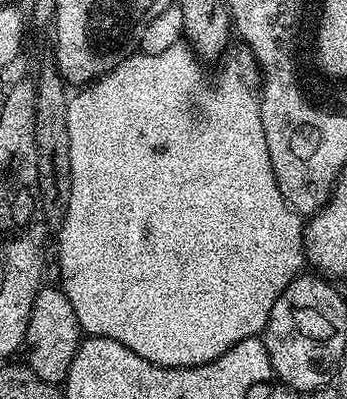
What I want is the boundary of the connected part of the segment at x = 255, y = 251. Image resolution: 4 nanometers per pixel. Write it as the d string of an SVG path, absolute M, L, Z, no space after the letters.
M180 43L173 47L167 48L158 54L149 54L144 51L137 51L132 55L126 56L124 61L117 64L117 68L111 70L105 77L93 82L92 85L82 88L77 98L75 96L69 102L67 111L67 132L70 135L70 202L67 204L66 218L63 219L62 229L55 236L57 242L57 265L61 268L60 288L65 290L67 299L71 299L71 307L75 307L75 315L79 319L82 330L90 337L106 337L115 339L115 343L123 343L135 355L147 359L152 365L162 365L168 369L186 369L192 365L205 365L209 361L219 359L235 343L239 343L248 337L256 337L264 334L271 307L275 307L275 299L289 286L293 280L302 272L301 264L306 264L305 239L303 236L303 217L292 209L283 199L279 191L279 183L275 183L275 171L271 167L271 155L267 155L267 139L263 131L261 122L261 107L258 98L251 90L245 86L245 81L237 73L221 73L218 77L209 78L201 68L202 62L196 53L188 44Z

